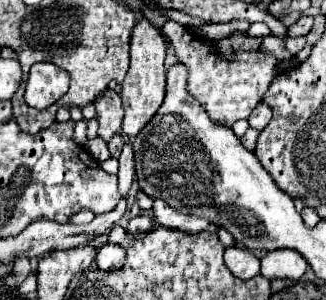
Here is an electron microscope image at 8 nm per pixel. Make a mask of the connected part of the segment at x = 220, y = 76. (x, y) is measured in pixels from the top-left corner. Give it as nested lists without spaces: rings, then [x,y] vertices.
[[[167,21],[163,25],[163,37],[171,43],[175,57],[179,63],[187,67],[187,91],[193,95],[213,123],[231,127],[239,119],[247,119],[255,105],[263,99],[269,83],[277,75],[275,65],[277,59],[273,53],[257,49],[257,51],[233,51],[229,57],[223,57],[215,45],[203,41],[193,29],[181,27],[175,21]]]

